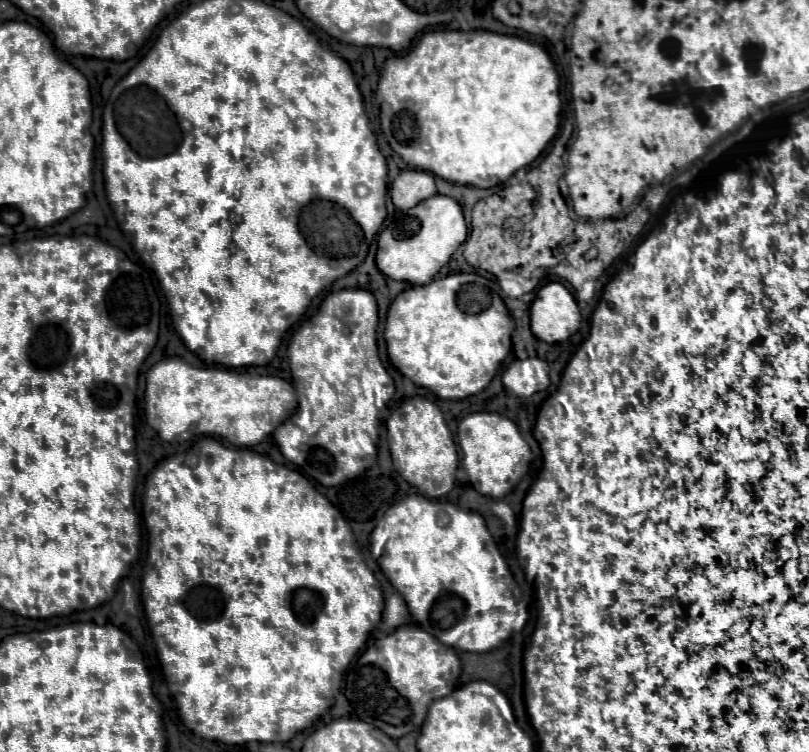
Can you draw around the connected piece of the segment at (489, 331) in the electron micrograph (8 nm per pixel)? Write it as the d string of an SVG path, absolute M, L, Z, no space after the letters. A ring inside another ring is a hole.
M451 273L451 275L443 277L443 279L433 279L427 285L409 287L409 289L405 289L403 293L399 293L393 299L393 303L391 303L391 317L387 315L387 325L385 325L385 341L387 341L387 351L389 351L391 363L407 379L411 379L415 385L421 385L421 387L433 391L441 399L465 399L465 397L471 397L471 395L483 391L491 383L491 379L497 373L501 361L511 352L511 331L513 331L513 319L511 319L511 315L509 315L503 299L501 299L501 295L499 295L499 283L495 279L485 277L481 273Z

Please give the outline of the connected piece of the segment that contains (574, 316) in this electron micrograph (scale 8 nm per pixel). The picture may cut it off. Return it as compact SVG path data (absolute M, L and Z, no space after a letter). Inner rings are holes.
M557 281L543 285L531 305L533 335L545 343L561 343L579 327L581 313L571 291Z

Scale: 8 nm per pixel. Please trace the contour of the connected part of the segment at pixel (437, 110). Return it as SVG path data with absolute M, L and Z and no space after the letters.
M431 31L431 33L425 33L419 39L419 43L415 45L415 49L409 51L405 57L391 57L385 61L380 73L376 98L380 103L381 129L391 145L391 149L397 155L401 155L401 159L405 163L409 163L415 169L433 173L445 181L451 181L451 183L489 189L489 187L497 187L499 183L507 181L517 169L533 163L541 155L541 151L549 145L549 141L555 137L555 133L559 129L559 109L561 109L557 89L559 89L559 77L553 67L553 61L545 53L545 49L537 43L525 41L521 37L499 35L499 33L489 33L489 31L471 31L471 33Z

